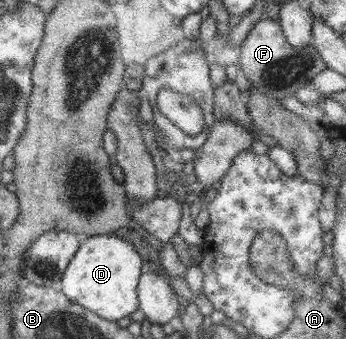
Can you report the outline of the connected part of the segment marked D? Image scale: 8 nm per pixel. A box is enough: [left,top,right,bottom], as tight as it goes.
[61,234,142,321]

